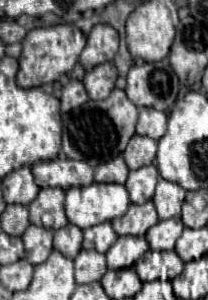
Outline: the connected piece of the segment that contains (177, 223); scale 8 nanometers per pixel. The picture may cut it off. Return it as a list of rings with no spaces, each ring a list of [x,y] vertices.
[[[175,216],[169,220],[157,222],[153,228],[149,228],[145,238],[147,238],[151,250],[173,250],[183,228],[185,226],[181,222],[181,216]]]

